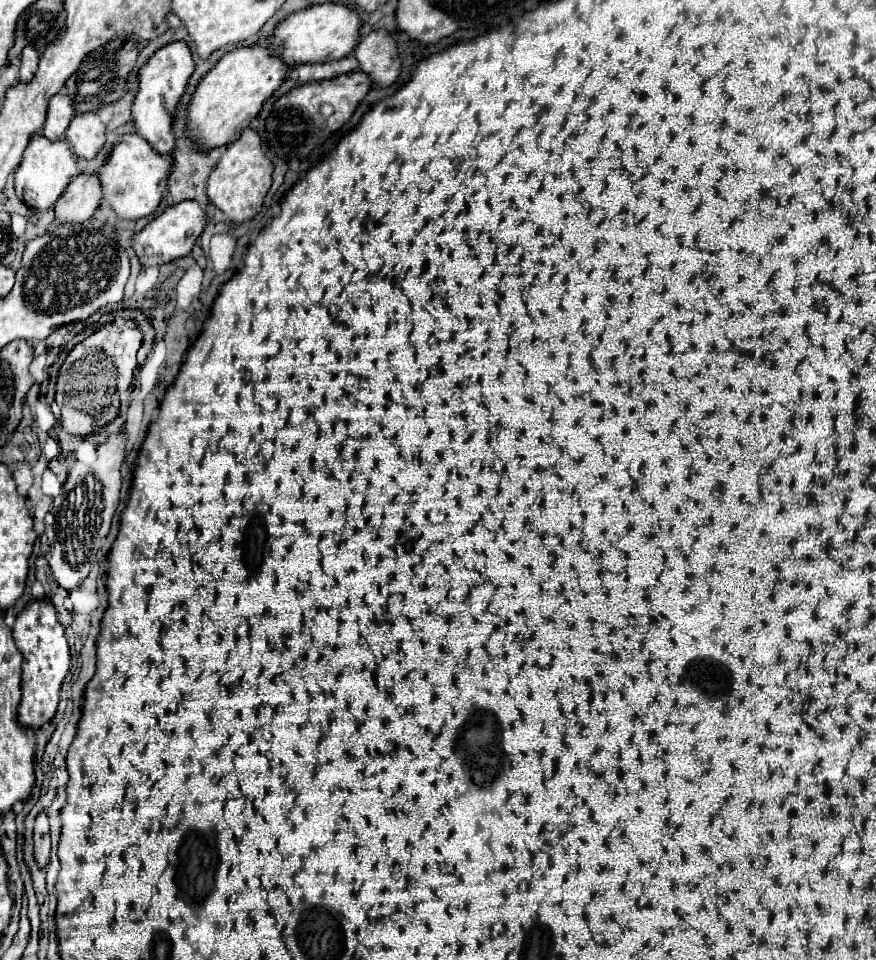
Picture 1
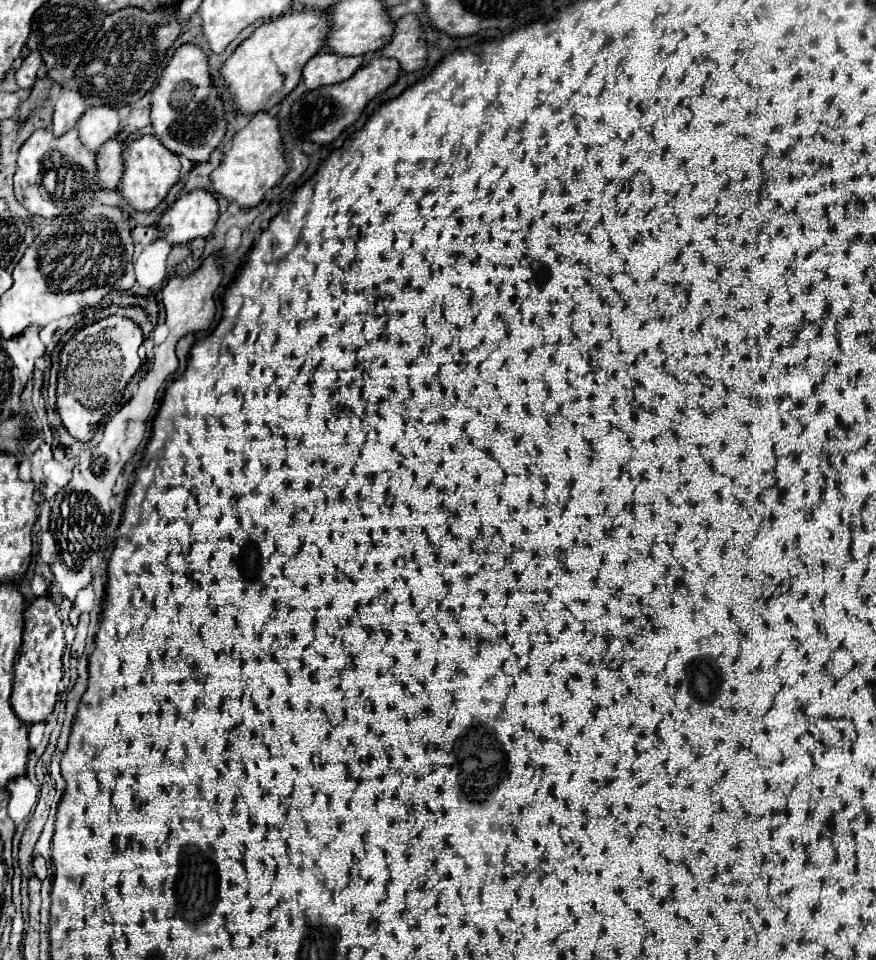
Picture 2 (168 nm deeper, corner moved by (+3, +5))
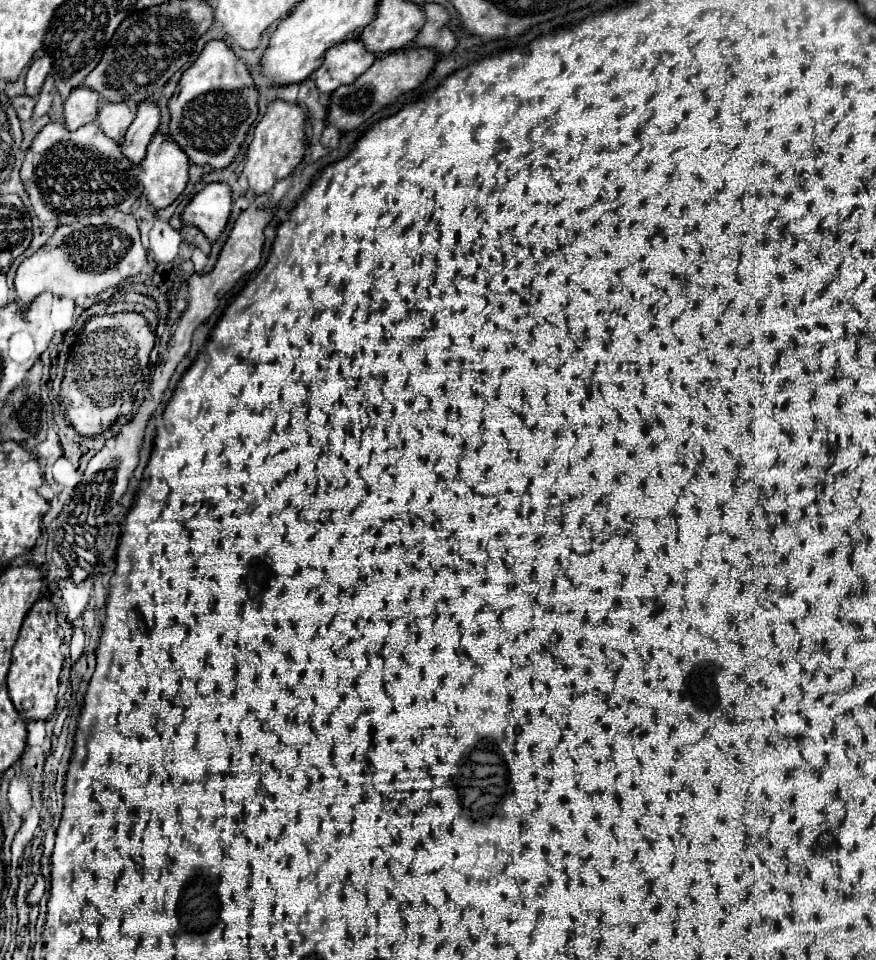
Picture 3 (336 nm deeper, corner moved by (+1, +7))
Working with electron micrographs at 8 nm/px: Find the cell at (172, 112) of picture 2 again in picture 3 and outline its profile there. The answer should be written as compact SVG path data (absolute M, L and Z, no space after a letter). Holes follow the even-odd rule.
M212 40L204 46L204 50L194 60L194 64L188 70L184 70L172 98L168 100L170 136L188 154L192 164L198 164L198 166L208 164L212 168L226 168L234 160L236 152L240 150L240 146L246 138L246 132L248 132L250 124L258 116L256 98L258 98L258 94L254 90L254 82L248 74L248 68L242 64L242 60L238 60L234 56L232 48L226 42Z

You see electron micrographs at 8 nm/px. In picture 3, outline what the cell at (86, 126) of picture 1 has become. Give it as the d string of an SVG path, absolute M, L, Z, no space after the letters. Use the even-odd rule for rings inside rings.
M118 102L118 104L104 104L98 108L98 124L100 124L100 130L120 142L124 132L128 130L128 126L132 124L134 120L134 112L130 112L130 108L126 106L126 102Z

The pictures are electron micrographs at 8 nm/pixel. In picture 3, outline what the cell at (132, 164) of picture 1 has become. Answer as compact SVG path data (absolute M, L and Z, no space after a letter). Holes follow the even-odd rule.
M154 134L152 142L148 144L146 158L142 160L142 170L138 174L138 184L142 186L148 202L156 210L162 210L168 204L172 204L176 200L176 196L186 188L188 166L190 166L188 156L182 152L182 148L178 148L178 144L170 136L164 138L164 134Z

